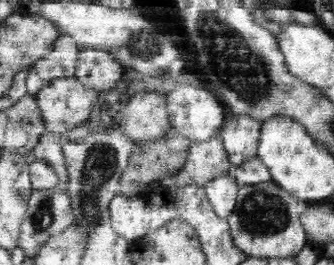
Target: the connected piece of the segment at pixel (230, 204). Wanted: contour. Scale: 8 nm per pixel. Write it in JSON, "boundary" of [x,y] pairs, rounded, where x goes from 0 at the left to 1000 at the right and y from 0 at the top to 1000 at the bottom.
{"boundary":[[[695,657],[653,660],[608,691],[605,713],[641,800],[665,823],[683,823],[710,758],[716,698]]]}

